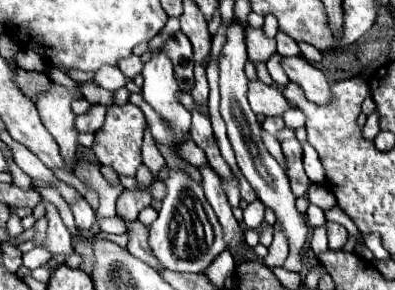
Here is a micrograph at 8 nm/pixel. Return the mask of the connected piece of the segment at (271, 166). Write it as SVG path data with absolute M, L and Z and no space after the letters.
M233 19L225 31L225 45L221 49L221 55L217 59L219 63L219 89L221 89L221 117L227 125L227 137L233 145L235 157L237 157L237 165L243 173L243 177L249 181L251 189L255 191L257 199L269 207L275 217L277 217L277 225L279 229L285 233L287 241L289 241L289 257L284 262L283 267L287 271L295 271L299 273L303 269L303 259L305 259L305 249L307 249L307 221L305 217L297 211L295 207L295 195L291 193L289 187L289 179L283 171L283 167L269 155L269 151L263 147L261 141L261 123L257 121L255 113L249 107L247 101L247 83L249 79L245 77L245 63L247 63L247 51L245 51L245 27Z

